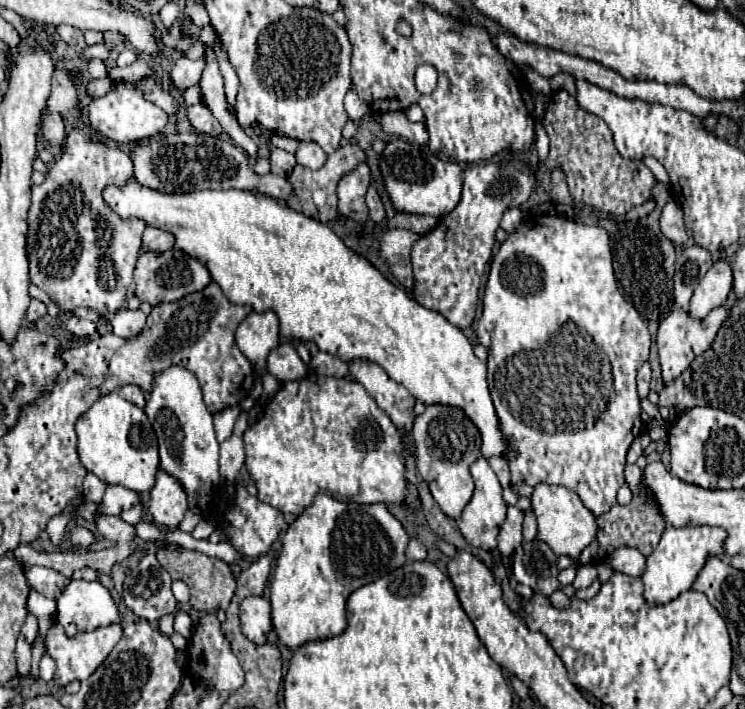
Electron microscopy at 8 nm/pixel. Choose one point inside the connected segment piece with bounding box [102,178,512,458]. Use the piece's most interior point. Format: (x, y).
(262, 254)

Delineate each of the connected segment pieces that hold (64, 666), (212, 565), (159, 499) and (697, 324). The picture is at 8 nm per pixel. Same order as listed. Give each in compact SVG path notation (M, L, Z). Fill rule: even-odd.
M54 624L46 636L46 652L56 660L56 682L60 686L66 686L72 680L86 680L104 662L104 658L112 652L112 648L116 646L116 642L120 638L122 638L120 624L96 628L92 632L84 632L84 634L78 634L74 638L66 638L62 626Z
M160 548L156 554L158 562L170 572L170 576L174 580L182 580L186 582L186 586L190 588L190 604L194 610L204 610L204 612L216 612L216 610L226 610L234 590L236 590L236 580L234 574L230 570L230 566L218 558L210 558L202 552L194 552L194 550L186 550L186 548Z
M158 470L156 474L156 486L150 492L148 510L156 524L166 524L168 528L176 528L188 510L186 490L164 470Z
M719 306L710 312L704 320L694 320L686 312L670 312L668 318L664 318L660 322L656 344L658 344L658 354L660 354L664 382L672 382L674 378L678 378L698 354L702 354L706 348L710 348L718 328L726 320L726 314L728 314L726 306Z

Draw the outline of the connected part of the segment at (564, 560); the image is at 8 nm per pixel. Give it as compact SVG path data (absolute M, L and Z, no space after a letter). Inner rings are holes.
M628 464L626 466L626 484L630 486L632 490L632 502L626 504L626 506L612 506L610 512L602 514L598 518L598 534L596 534L596 540L584 548L578 556L578 560L572 560L568 556L562 556L558 560L558 566L560 568L568 568L568 566L574 566L574 564L598 564L602 562L606 556L610 556L610 552L614 552L616 548L620 546L632 546L632 548L638 548L640 552L644 552L646 556L656 548L662 532L664 532L664 516L662 516L662 510L658 508L658 502L654 500L652 492L648 490L648 486L644 486L644 470L636 464Z

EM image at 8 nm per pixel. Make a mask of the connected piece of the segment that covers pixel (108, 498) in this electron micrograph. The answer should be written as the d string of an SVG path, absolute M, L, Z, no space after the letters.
M108 486L100 502L100 510L106 514L120 514L128 510L132 504L136 504L138 500L140 496L134 490L128 490L124 486Z

